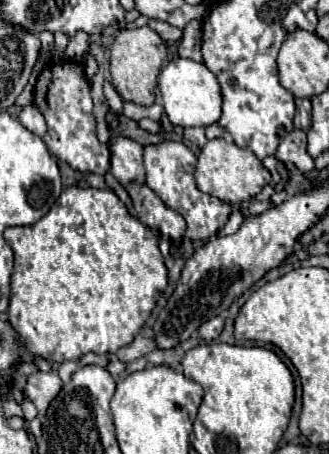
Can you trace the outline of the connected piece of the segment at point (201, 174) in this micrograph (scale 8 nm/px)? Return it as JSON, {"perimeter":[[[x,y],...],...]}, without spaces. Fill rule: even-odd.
{"perimeter":[[[213,138],[207,140],[207,144],[201,148],[199,164],[195,170],[195,182],[205,194],[211,194],[223,202],[237,204],[251,200],[255,194],[259,194],[261,188],[271,182],[271,174],[261,164],[261,160],[255,158],[255,154],[251,154],[251,150],[243,150],[227,138]]]}

